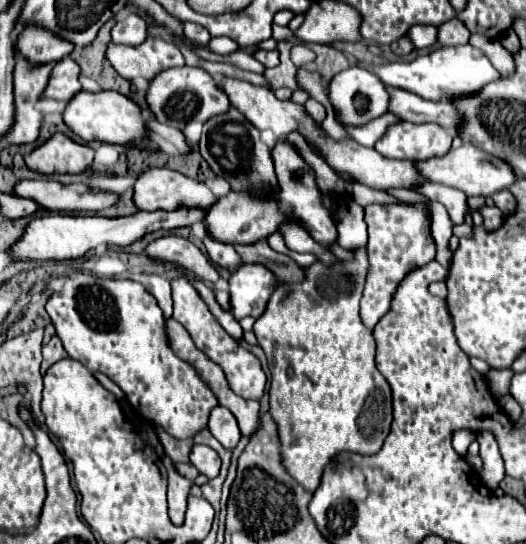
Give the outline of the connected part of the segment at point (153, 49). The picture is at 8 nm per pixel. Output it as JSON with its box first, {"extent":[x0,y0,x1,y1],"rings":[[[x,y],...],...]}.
{"extent":[106,37,184,81],"rings":[[[150,37],[134,47],[108,43],[106,59],[128,81],[136,77],[144,77],[150,81],[158,71],[184,65],[184,57],[178,47],[174,47],[172,43],[162,43],[162,39]]]}

